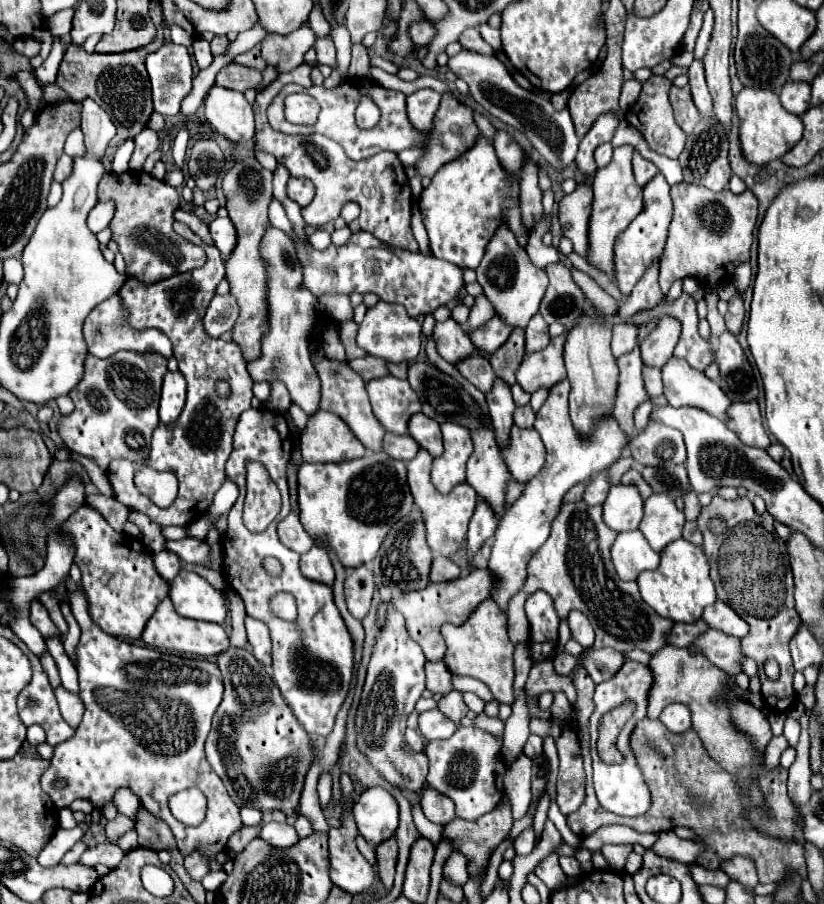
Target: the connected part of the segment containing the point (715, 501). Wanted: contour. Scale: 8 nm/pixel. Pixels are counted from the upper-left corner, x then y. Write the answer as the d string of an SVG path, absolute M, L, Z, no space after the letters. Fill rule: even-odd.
M712 497L712 503L698 517L698 527L704 535L704 553L710 561L710 577L716 585L718 599L730 605L750 625L750 633L742 639L742 653L758 663L762 697L770 709L786 711L794 701L794 665L788 645L802 623L798 613L794 613L794 581L786 543L774 533L774 519L768 513L756 513L748 497L734 501ZM712 517L720 517L726 523L722 533L714 533L708 527ZM768 659L778 661L778 679L766 677L764 663Z

